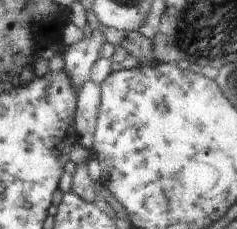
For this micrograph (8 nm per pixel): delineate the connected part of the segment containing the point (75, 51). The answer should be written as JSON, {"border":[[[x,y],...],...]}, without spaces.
{"border":[[[102,29],[86,32],[87,35],[78,43],[71,44],[64,54],[64,72],[70,76],[72,86],[78,88],[78,92],[82,85],[89,80],[90,70],[96,64],[100,54],[100,48],[105,42]]]}

